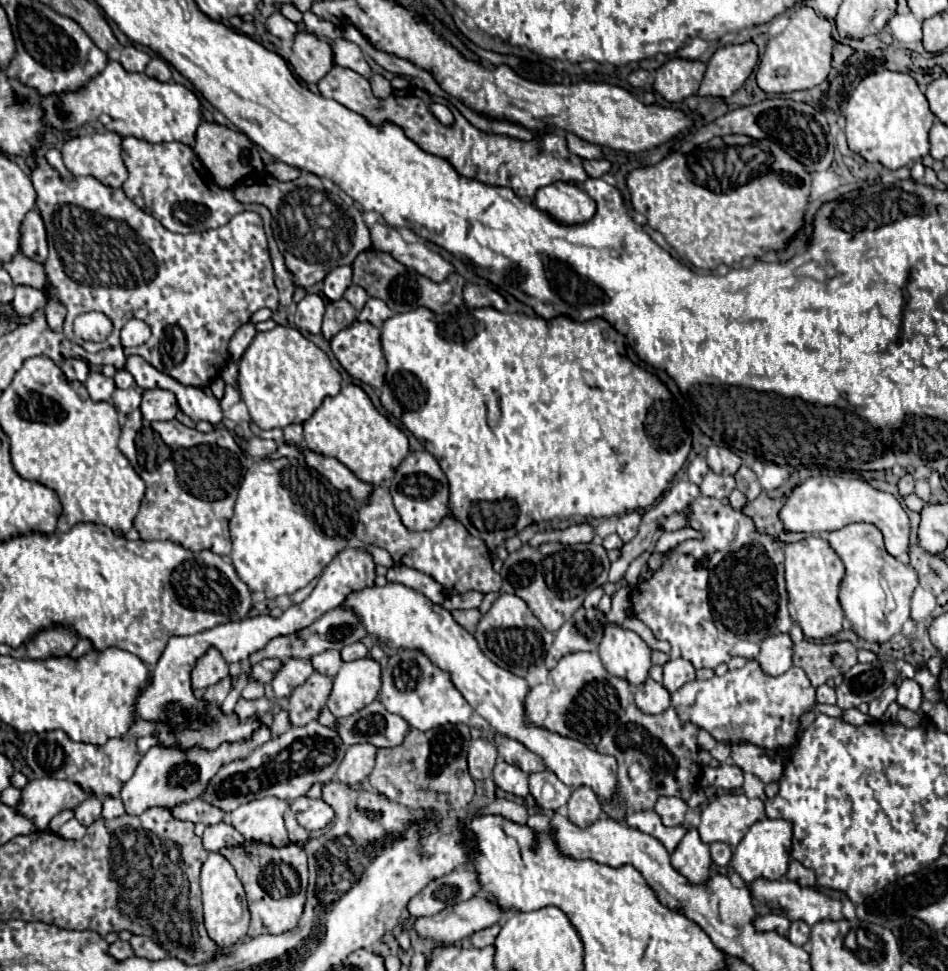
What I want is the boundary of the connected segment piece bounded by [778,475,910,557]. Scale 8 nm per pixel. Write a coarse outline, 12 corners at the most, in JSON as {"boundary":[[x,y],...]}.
{"boundary":[[843,475],[808,477],[778,517],[784,531],[874,523],[886,551],[908,551],[898,499]]}

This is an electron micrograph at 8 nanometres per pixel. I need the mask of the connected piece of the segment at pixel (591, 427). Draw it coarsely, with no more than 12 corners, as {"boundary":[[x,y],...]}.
{"boundary":[[426,307],[380,401],[496,547],[650,507],[690,431],[604,319]]}

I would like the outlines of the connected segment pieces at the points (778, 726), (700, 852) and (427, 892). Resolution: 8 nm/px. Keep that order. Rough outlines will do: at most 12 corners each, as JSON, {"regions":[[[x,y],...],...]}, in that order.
{"regions":[[[758,661],[672,693],[718,743],[788,749],[814,687]],[[688,827],[672,867],[690,883],[706,883],[710,849],[698,829]],[[458,867],[406,905],[430,917],[480,893],[476,873]]]}

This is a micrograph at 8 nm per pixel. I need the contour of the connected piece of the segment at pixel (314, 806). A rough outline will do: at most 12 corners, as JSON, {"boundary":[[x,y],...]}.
{"boundary":[[298,797],[290,803],[308,831],[324,829],[334,819],[322,799]]}

